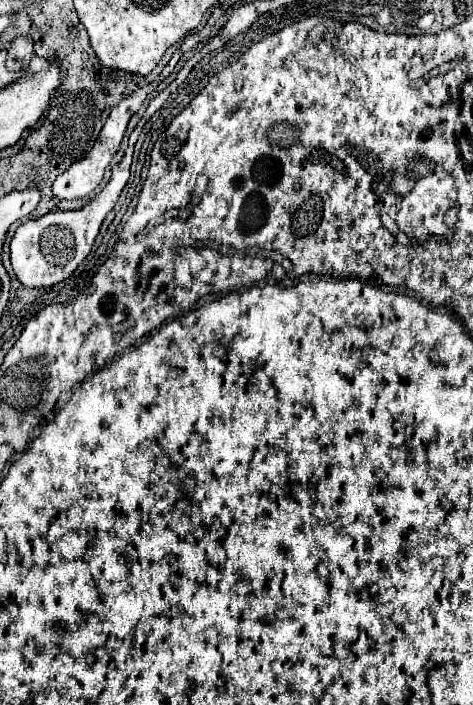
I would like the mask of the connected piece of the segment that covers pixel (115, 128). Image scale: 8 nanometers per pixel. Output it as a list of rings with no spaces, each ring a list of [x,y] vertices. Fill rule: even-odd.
[[[148,86],[148,88],[142,88],[142,90],[134,90],[128,98],[124,98],[124,100],[110,112],[110,116],[108,116],[108,120],[106,120],[106,124],[104,124],[104,128],[102,128],[102,132],[100,132],[100,136],[98,136],[94,148],[86,154],[86,158],[82,158],[80,162],[72,164],[64,174],[60,174],[60,176],[54,180],[54,184],[52,184],[52,192],[54,192],[56,198],[60,198],[60,200],[86,198],[86,196],[88,196],[88,194],[102,182],[104,170],[106,170],[106,166],[110,164],[112,156],[118,152],[118,146],[120,146],[120,142],[122,142],[122,138],[124,138],[128,120],[138,112],[138,108],[140,108],[142,102],[146,100],[148,92],[150,92],[150,86]]]

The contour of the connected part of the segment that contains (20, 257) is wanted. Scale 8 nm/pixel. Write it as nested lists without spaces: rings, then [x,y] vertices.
[[[136,128],[130,134],[128,148],[126,148],[120,164],[116,164],[112,168],[110,182],[100,190],[100,194],[96,194],[96,198],[92,202],[88,202],[82,210],[74,210],[74,212],[48,212],[46,216],[42,216],[38,220],[24,222],[16,230],[16,234],[10,242],[10,260],[12,260],[14,274],[22,286],[50,288],[50,286],[66,280],[68,276],[72,276],[72,272],[80,266],[80,262],[90,254],[92,244],[100,232],[100,226],[102,226],[106,214],[114,208],[114,204],[120,198],[122,188],[128,182],[130,162],[132,162],[132,152],[134,152],[138,132],[140,132],[140,128]]]

